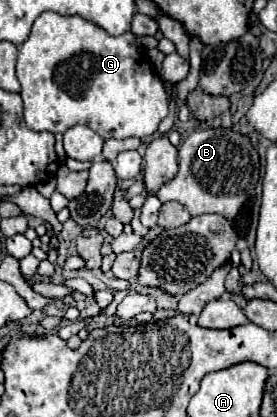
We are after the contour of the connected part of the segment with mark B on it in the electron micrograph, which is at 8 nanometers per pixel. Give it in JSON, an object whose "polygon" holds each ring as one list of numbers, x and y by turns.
{"polygon":[[229,128,195,130,179,146,179,172,159,188,159,200,181,202,191,216,221,214,233,220,259,182,259,154,251,140]]}

